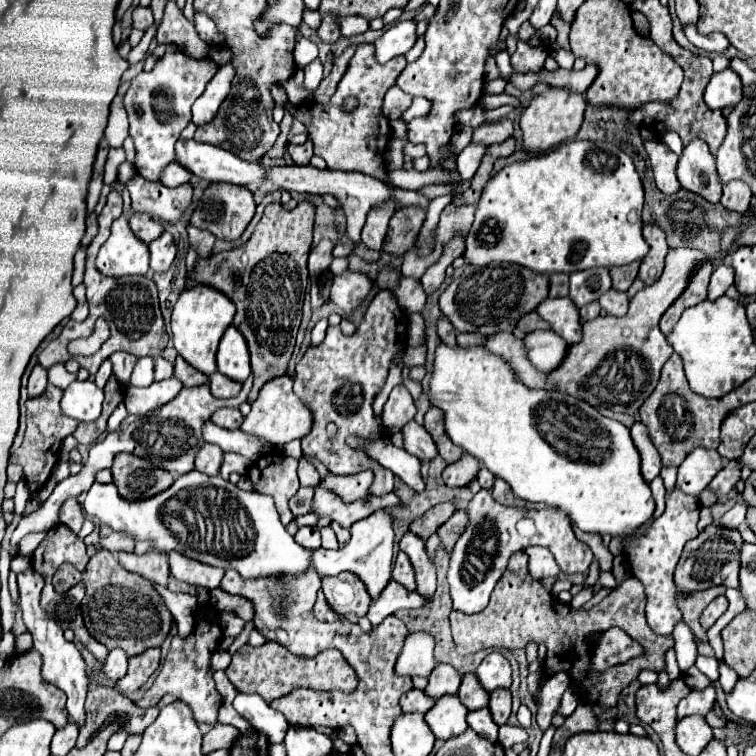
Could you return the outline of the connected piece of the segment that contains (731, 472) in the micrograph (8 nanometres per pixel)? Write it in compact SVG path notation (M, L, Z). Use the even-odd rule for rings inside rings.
M728 462L728 464L714 476L714 480L710 482L708 488L710 488L718 498L722 498L722 496L728 496L728 494L736 488L738 480L740 480L738 462Z

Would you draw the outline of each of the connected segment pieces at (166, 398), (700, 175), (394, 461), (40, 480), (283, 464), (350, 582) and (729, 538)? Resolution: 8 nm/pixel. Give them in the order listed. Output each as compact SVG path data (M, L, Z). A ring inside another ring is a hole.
M172 376L168 380L162 382L152 382L152 386L148 388L128 388L126 390L126 410L128 414L136 414L136 416L144 416L164 404L168 404L172 398L176 398L176 394L182 390L184 386Z
M692 140L678 162L678 182L684 190L696 192L708 202L718 202L722 194L722 182L716 172L716 160L704 140Z
M384 438L376 440L374 444L370 442L370 446L366 448L368 448L368 454L372 454L376 462L392 470L396 476L400 476L404 484L408 484L416 492L424 492L426 486L420 476L420 460L416 460L404 448L396 448L390 440L384 440Z
M48 386L46 392L38 398L30 398L26 402L28 408L28 428L24 432L24 442L22 446L10 454L10 462L16 462L20 466L24 466L24 474L26 474L26 482L30 492L38 492L40 486L48 480L52 466L58 462L58 450L62 446L62 440L72 434L78 426L78 422L74 418L68 418L60 412L60 398L62 398L62 390L56 386ZM60 412L60 414L58 414Z
M270 452L264 456L266 464L260 468L260 476L256 482L256 490L260 494L268 494L274 498L276 510L284 524L288 524L294 516L288 508L288 500L300 488L298 484L298 460L284 456L282 452Z
M340 572L338 576L322 578L322 592L330 608L340 616L362 618L368 612L370 596L364 590L364 584L352 572Z
M720 524L706 526L694 540L684 546L684 552L676 566L676 586L680 592L704 590L716 584L738 586L740 574L740 546L742 536L736 528L724 528Z

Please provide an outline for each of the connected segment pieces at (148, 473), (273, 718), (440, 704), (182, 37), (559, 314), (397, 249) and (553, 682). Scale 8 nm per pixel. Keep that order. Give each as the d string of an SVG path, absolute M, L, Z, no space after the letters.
M116 454L112 464L114 484L124 498L144 498L166 490L174 478L166 470L152 466L146 458L138 458L132 454Z
M238 694L234 698L236 712L246 718L256 732L264 734L270 744L280 744L284 740L284 734L288 730L288 722L284 714L272 710L260 696L256 694Z
M442 696L426 712L426 722L436 738L450 740L454 736L460 736L468 728L466 716L468 710L460 706L460 700L456 696Z
M176 2L166 4L164 20L156 32L156 40L160 44L176 42L178 48L192 58L204 58L208 55L210 47L207 45L194 27L182 14L182 10L176 6Z
M546 298L538 304L536 312L550 324L550 328L560 334L568 344L574 344L582 338L582 326L578 308L570 298Z
M406 206L396 210L394 216L390 218L390 228L384 238L382 250L388 254L398 254L398 256L408 252L414 246L416 234L424 222L424 214L426 212L416 206Z
M559 672L549 678L540 690L537 701L536 721L542 732L545 732L551 725L562 695L570 684L570 677L565 672Z

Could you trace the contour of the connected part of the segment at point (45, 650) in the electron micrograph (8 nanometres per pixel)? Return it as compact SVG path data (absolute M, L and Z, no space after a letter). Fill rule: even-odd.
M26 570L22 574L18 574L18 588L20 588L20 608L22 608L22 616L24 616L24 624L28 628L28 632L34 638L34 650L40 652L42 656L42 678L54 686L58 686L62 692L66 692L68 702L66 708L70 712L70 718L78 724L84 726L86 714L84 714L84 700L86 700L86 692L88 692L88 672L86 672L86 662L80 654L80 650L68 642L62 634L62 628L40 608L40 592L44 586L44 578L42 574L38 574L36 570Z

